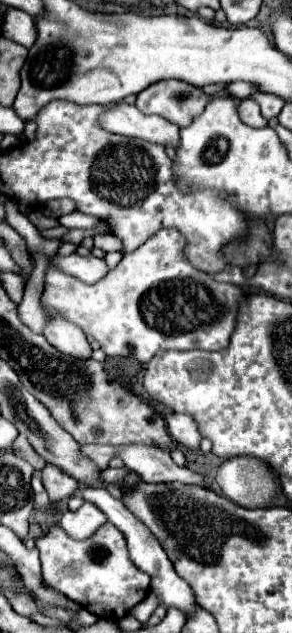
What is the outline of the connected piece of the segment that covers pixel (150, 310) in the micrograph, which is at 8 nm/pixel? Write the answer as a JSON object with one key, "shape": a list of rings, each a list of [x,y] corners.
{"shape":[[[163,228],[137,250],[123,256],[123,260],[97,284],[85,284],[79,278],[61,274],[53,266],[53,256],[45,268],[45,290],[41,296],[43,306],[61,310],[69,322],[77,324],[85,334],[91,334],[107,356],[135,358],[143,364],[151,362],[159,352],[165,350],[225,350],[229,336],[237,324],[239,304],[245,300],[245,292],[235,284],[217,282],[211,274],[197,270],[185,254],[187,240],[179,230]]]}

